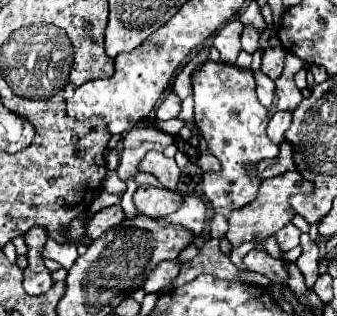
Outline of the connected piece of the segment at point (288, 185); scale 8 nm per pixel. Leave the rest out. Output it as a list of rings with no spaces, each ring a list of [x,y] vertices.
[[[285,172],[283,176],[277,176],[275,180],[263,180],[261,182],[261,188],[259,188],[259,194],[257,198],[247,204],[245,208],[241,210],[235,210],[231,212],[231,216],[227,218],[229,220],[229,230],[227,230],[227,240],[231,242],[231,246],[239,246],[243,242],[253,242],[253,240],[265,240],[269,236],[273,236],[279,228],[283,228],[285,224],[289,224],[295,216],[295,210],[291,208],[289,204],[289,198],[295,194],[295,192],[301,192],[301,194],[311,194],[315,190],[315,186],[305,180],[299,172]]]

